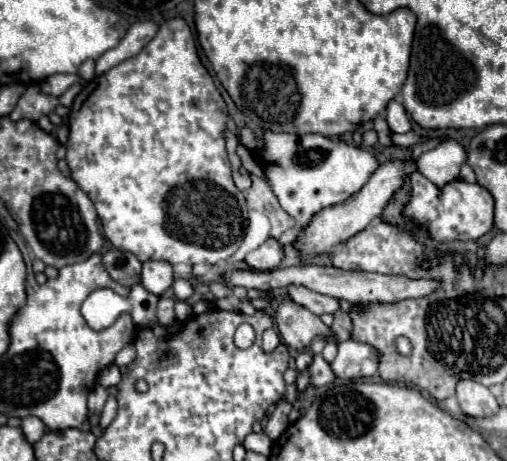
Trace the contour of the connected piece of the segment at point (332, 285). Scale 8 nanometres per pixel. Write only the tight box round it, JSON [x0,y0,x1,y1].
[224,265,440,303]

